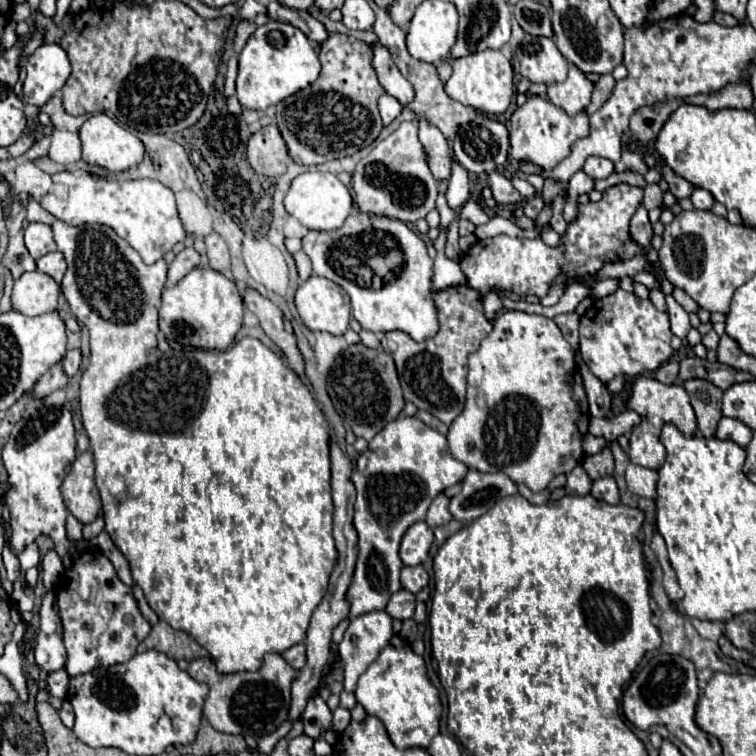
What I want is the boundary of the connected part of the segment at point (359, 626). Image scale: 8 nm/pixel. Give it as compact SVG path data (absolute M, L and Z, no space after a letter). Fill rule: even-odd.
M372 611L350 621L338 645L344 661L344 689L354 691L358 677L378 657L392 637L392 617L386 611Z

